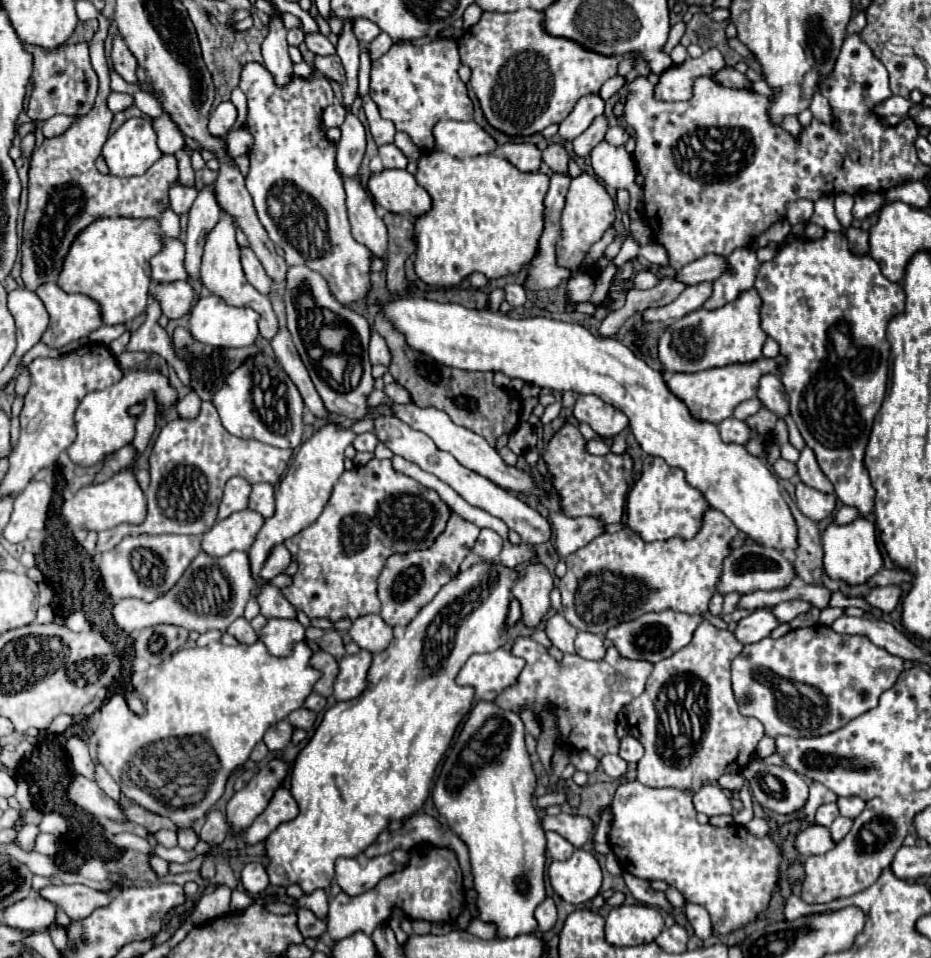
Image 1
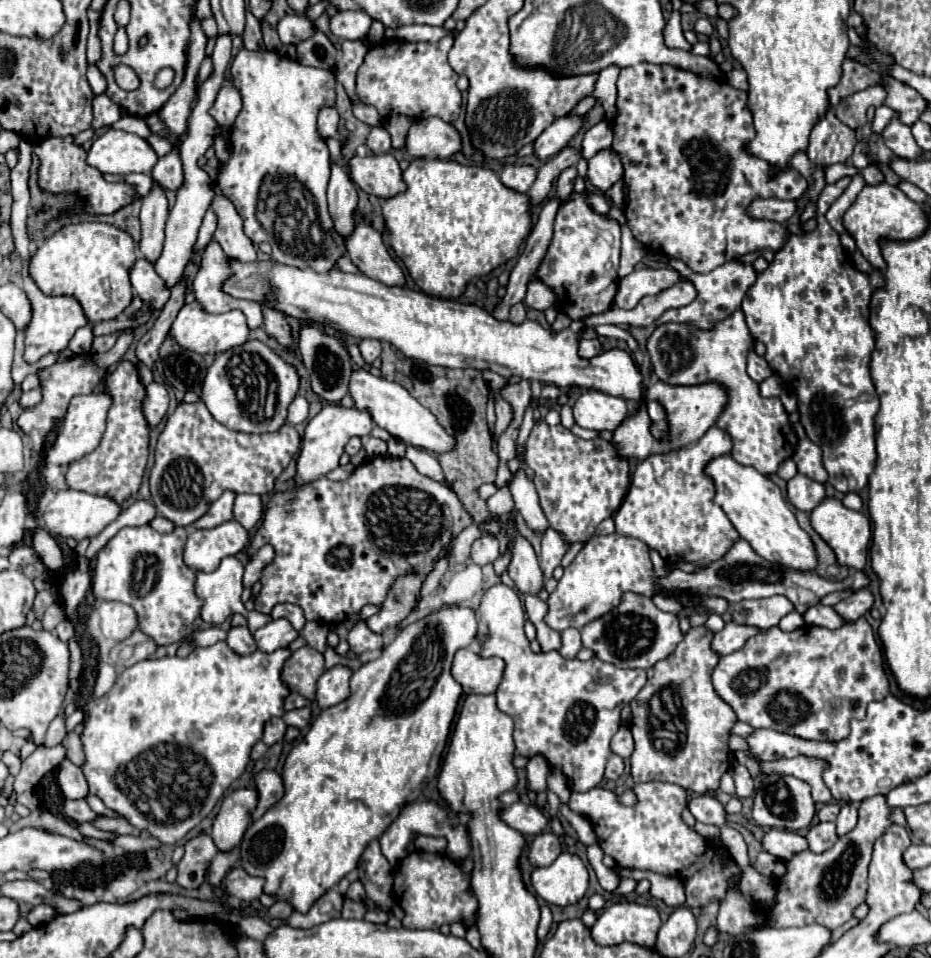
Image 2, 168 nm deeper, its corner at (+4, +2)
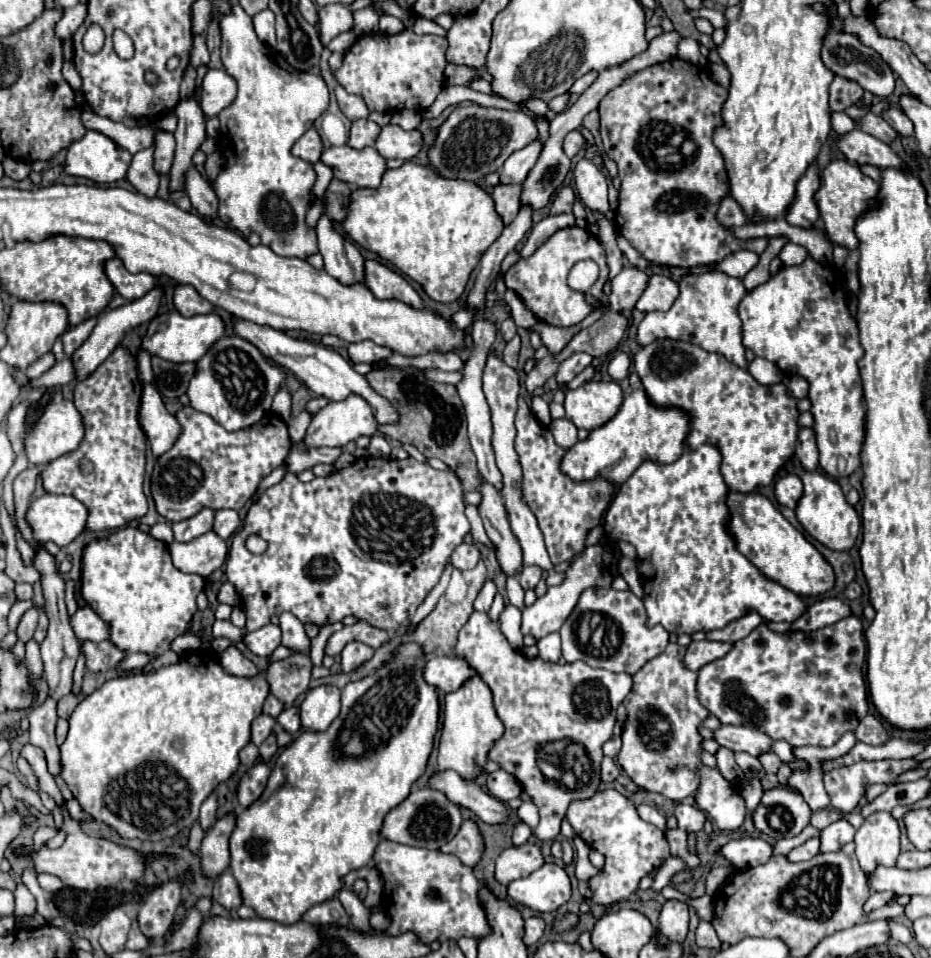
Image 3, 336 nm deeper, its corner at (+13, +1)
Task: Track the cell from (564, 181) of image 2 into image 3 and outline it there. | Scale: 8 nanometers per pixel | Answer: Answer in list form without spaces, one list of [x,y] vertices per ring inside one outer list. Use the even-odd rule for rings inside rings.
[[[569,185],[561,187],[557,193],[555,193],[555,199],[551,203],[551,215],[557,215],[557,213],[569,213],[571,207],[573,207],[573,201],[575,201],[575,193]]]

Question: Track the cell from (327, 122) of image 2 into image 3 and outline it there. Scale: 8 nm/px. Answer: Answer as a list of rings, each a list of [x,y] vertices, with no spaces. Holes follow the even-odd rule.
[[[311,127],[311,129],[293,145],[291,153],[297,155],[297,157],[301,157],[301,159],[305,159],[305,161],[311,161],[311,163],[319,161],[321,153],[323,153],[323,143],[321,143],[321,137],[319,137],[317,129]]]

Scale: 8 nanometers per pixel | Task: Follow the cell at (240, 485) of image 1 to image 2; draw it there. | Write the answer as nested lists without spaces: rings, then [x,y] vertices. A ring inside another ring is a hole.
[[[224,492],[216,502],[210,504],[208,512],[202,518],[198,518],[192,526],[194,528],[200,528],[200,530],[210,530],[210,528],[216,528],[216,526],[232,520],[234,498],[236,498],[234,492]]]

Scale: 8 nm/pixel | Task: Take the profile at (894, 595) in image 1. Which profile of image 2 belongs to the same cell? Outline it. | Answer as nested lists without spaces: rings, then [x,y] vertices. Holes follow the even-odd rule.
[[[862,588],[862,590],[856,590],[850,598],[838,602],[838,604],[834,606],[834,610],[836,610],[844,620],[856,620],[856,618],[864,616],[864,614],[870,610],[872,602],[874,602],[874,596],[870,594],[870,590]]]

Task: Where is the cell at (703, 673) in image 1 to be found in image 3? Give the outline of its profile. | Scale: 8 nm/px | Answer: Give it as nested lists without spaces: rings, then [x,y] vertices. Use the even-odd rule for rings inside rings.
[[[669,643],[661,655],[633,675],[633,689],[623,701],[627,721],[623,727],[623,747],[617,755],[619,765],[633,783],[675,801],[691,797],[701,783],[697,777],[697,769],[703,765],[699,757],[703,751],[699,729],[711,717],[697,697],[697,673],[685,669],[685,649],[679,643]]]

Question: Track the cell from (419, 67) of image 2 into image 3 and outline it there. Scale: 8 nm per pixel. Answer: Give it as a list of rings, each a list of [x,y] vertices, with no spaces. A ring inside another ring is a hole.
[[[403,29],[397,35],[363,35],[345,53],[343,67],[335,77],[347,93],[361,97],[369,111],[411,109],[423,113],[445,85],[445,49],[447,37],[415,35],[411,29]]]

